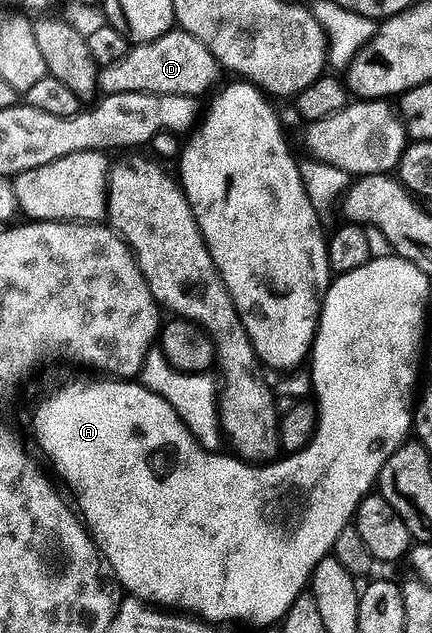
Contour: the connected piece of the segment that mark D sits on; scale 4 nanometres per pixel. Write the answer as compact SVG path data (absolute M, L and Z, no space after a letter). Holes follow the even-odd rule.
M172 30L163 39L145 46L132 47L129 56L99 74L99 89L104 95L147 93L200 99L218 87L223 69L211 52L196 37ZM217 84L217 85L216 85Z

